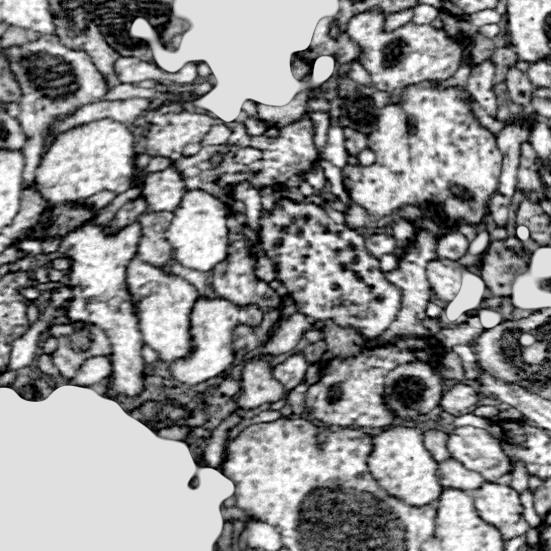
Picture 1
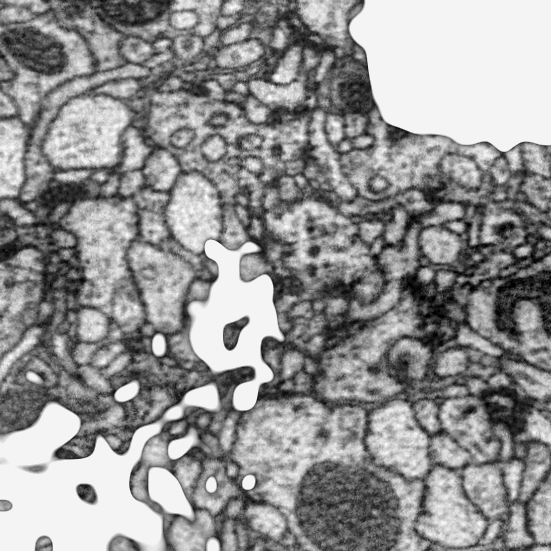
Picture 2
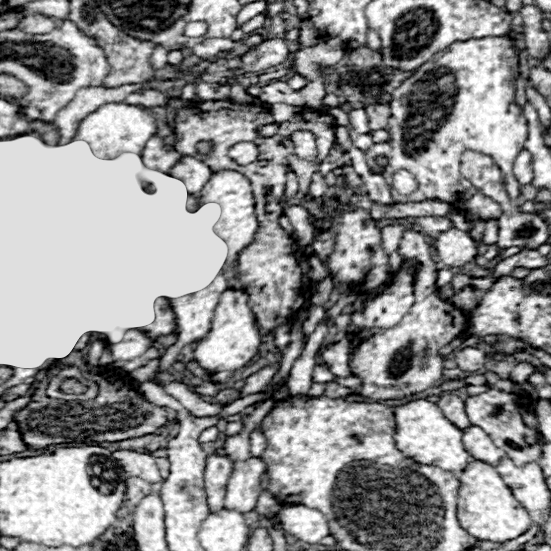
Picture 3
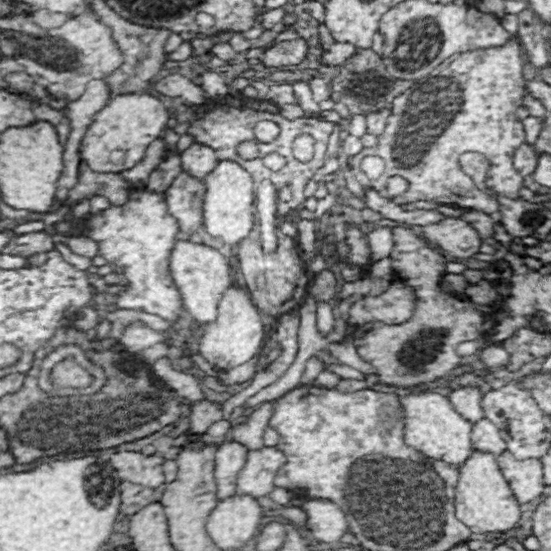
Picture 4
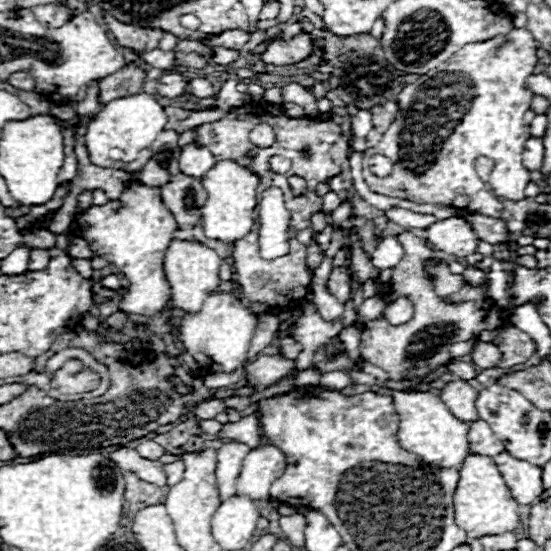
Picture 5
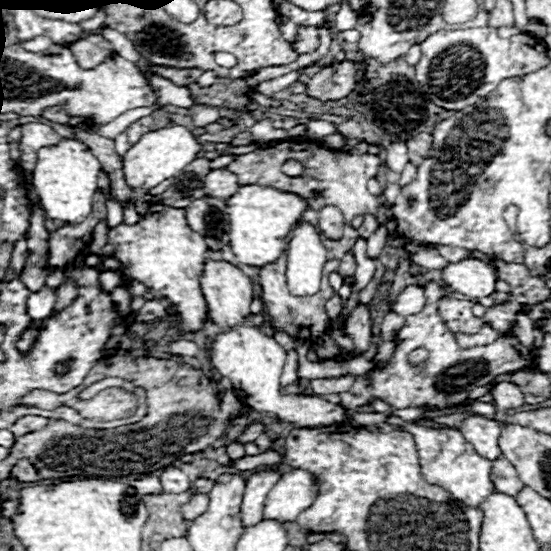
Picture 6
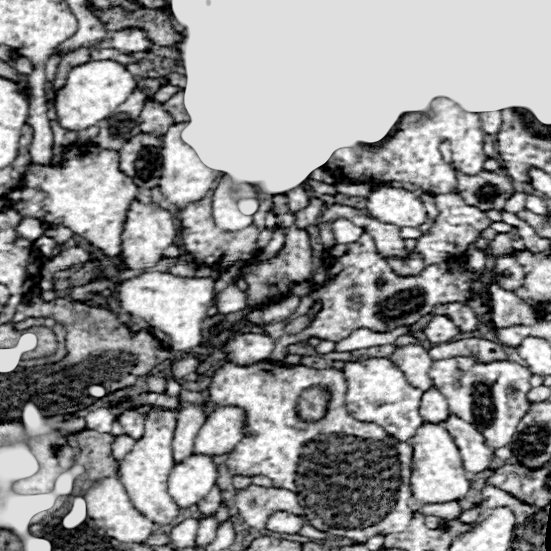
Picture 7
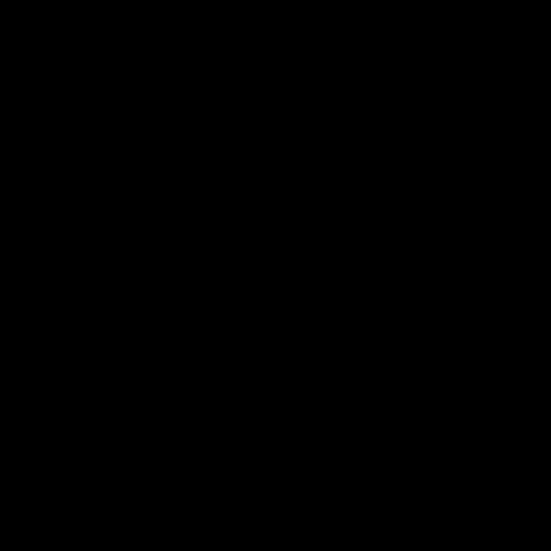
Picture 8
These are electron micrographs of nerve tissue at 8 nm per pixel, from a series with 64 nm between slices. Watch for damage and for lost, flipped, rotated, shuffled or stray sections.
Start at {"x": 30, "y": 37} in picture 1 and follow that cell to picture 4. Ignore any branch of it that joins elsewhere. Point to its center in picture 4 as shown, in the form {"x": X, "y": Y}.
{"x": 46, "y": 19}

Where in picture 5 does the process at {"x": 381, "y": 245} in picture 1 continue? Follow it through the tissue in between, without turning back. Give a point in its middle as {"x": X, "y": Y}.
{"x": 387, "y": 255}

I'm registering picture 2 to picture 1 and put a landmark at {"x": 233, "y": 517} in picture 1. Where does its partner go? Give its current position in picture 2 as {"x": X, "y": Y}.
{"x": 236, "y": 498}

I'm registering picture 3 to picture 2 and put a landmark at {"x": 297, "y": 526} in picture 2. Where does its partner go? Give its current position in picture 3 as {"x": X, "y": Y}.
{"x": 335, "y": 522}

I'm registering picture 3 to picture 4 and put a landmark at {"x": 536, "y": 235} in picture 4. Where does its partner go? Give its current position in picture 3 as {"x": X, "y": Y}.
{"x": 526, "y": 245}

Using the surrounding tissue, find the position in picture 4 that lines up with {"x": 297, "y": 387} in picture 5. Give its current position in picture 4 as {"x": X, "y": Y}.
{"x": 298, "y": 386}

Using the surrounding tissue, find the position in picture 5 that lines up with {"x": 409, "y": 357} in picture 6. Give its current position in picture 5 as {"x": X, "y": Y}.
{"x": 391, "y": 313}

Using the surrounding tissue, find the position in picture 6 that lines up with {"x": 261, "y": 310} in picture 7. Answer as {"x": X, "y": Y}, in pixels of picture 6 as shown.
{"x": 327, "y": 380}

